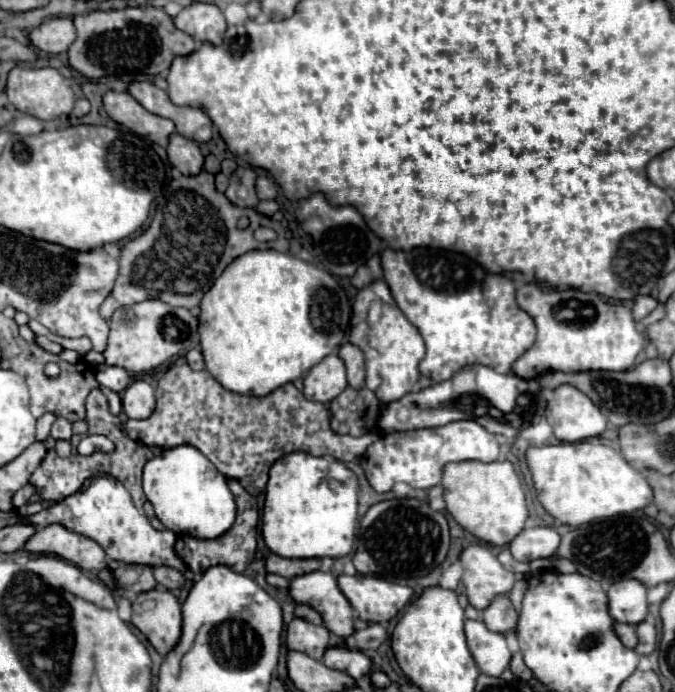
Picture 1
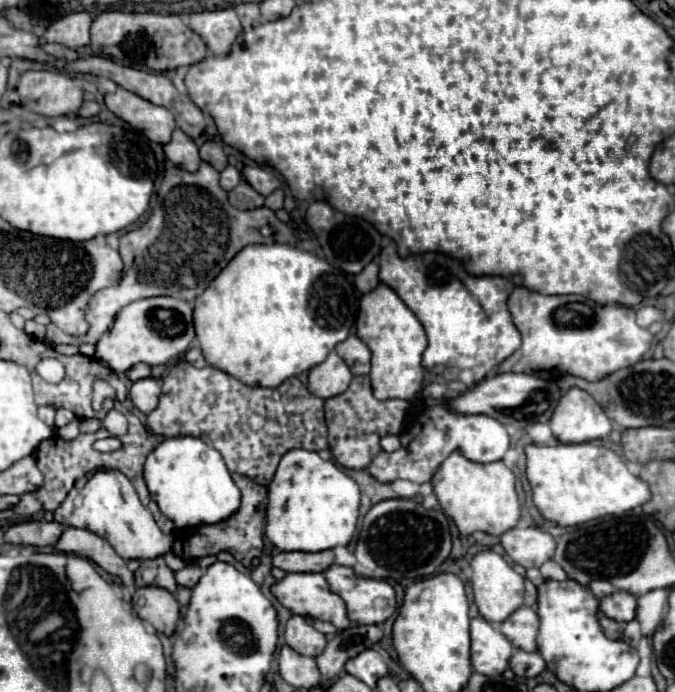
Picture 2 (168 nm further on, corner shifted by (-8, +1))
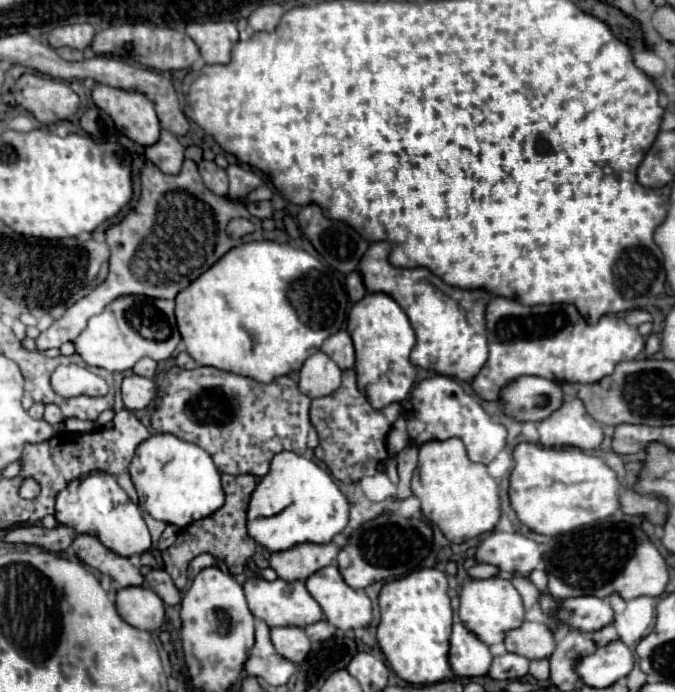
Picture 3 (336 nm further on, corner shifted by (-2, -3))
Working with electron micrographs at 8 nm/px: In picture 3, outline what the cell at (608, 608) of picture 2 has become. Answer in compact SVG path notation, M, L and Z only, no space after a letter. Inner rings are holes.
M583 596L583 598L567 598L561 602L563 602L563 622L567 622L569 628L595 632L611 624L615 618L615 612L607 602L607 598Z

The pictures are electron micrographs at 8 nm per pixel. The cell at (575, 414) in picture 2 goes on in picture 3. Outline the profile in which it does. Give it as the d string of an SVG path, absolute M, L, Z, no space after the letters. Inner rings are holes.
M579 398L565 400L549 418L539 424L541 444L545 448L575 446L581 450L595 450L603 442L603 428L593 420Z

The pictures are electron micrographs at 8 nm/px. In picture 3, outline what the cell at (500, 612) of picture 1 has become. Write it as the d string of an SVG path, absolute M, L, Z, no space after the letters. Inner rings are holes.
M523 622L505 634L505 646L509 652L525 656L529 660L549 658L555 650L555 636L541 622Z

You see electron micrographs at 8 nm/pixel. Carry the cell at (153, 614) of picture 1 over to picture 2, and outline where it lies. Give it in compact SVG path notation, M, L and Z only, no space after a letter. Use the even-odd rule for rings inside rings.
M139 588L133 594L133 610L141 620L145 620L157 632L163 634L173 634L179 622L179 604L175 602L173 594L165 588Z

